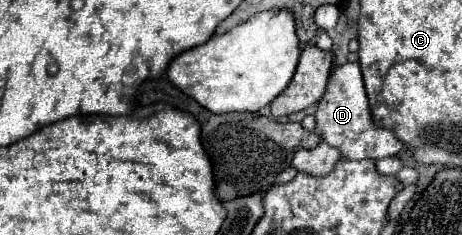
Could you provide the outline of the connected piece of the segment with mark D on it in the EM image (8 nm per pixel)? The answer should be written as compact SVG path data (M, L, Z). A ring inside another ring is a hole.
M345 63L333 69L327 91L323 99L319 101L319 109L315 113L317 125L315 131L321 135L321 139L341 151L343 159L351 161L361 161L361 159L383 159L383 157L393 157L403 149L403 143L395 137L391 129L377 127L371 121L369 115L369 101L361 77L359 63Z

